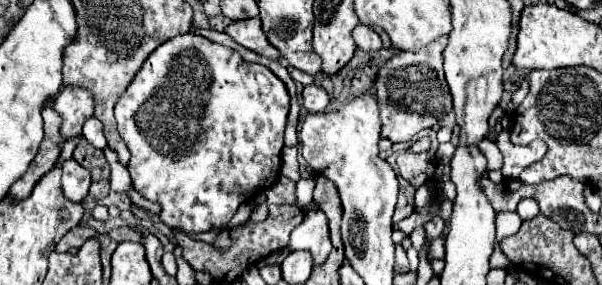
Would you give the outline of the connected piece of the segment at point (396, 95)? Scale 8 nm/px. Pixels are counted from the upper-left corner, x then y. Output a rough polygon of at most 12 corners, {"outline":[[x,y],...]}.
{"outline":[[448,35],[380,69],[380,137],[408,141],[452,109]]}

